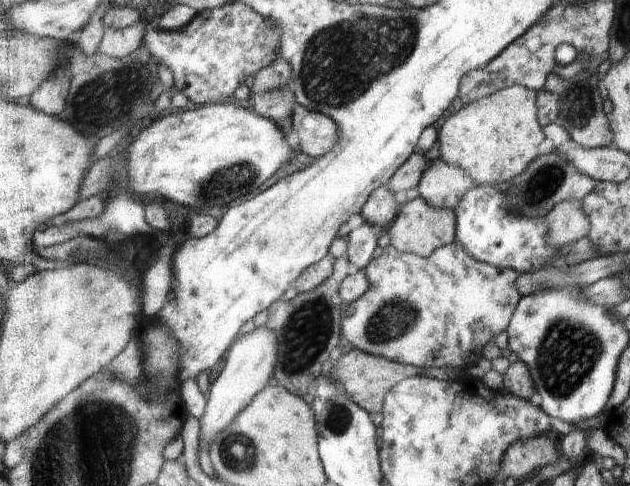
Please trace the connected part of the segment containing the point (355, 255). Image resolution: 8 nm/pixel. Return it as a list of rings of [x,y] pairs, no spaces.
[[[360,220],[354,225],[353,230],[345,237],[348,250],[345,256],[353,268],[365,269],[373,258],[372,253],[378,246],[378,238],[382,229],[377,229],[372,223]]]

